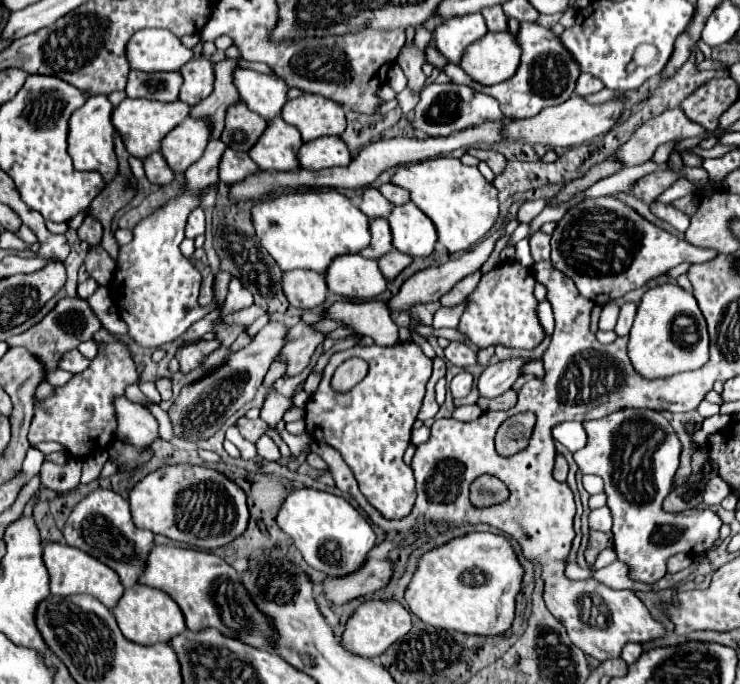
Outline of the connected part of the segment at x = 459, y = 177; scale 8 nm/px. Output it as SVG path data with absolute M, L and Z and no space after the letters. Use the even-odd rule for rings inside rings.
M440 156L400 166L390 182L410 192L410 202L432 220L438 242L450 254L466 252L486 236L498 218L498 190L484 180L476 166L466 166L458 158Z

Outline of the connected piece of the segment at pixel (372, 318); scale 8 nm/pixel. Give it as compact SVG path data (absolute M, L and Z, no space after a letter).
M338 300L330 306L330 318L346 322L356 334L370 336L380 346L392 346L398 342L398 326L386 308L384 300Z

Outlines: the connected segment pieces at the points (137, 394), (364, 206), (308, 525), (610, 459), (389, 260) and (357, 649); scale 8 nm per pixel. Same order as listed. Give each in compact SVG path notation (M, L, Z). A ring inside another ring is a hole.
M132 384L132 388L128 388L126 390L126 398L130 400L130 402L134 402L134 404L140 404L140 406L144 406L146 408L146 404L150 404L150 400L140 392L140 388L138 386L134 386Z
M368 186L362 194L362 202L360 202L358 208L366 214L368 220L372 220L372 218L378 218L378 216L386 218L390 214L390 208L394 208L394 206L376 188Z
M312 488L294 490L286 498L282 512L278 512L278 526L294 540L304 560L330 578L344 578L360 570L368 558L368 552L376 544L376 534L370 522L360 516L354 506L350 506L340 496Z
M618 410L602 420L590 420L584 424L584 430L588 434L588 444L580 452L574 454L574 460L582 474L596 474L604 480L604 494L606 494L606 506L612 512L612 534L614 534L614 550L622 562L630 568L630 578L654 584L666 574L666 560L678 552L684 554L706 554L716 540L720 538L720 526L722 520L708 508L698 510L684 510L676 514L668 514L662 510L664 498L670 494L670 482L678 470L680 464L680 452L682 444L670 426L670 422L654 410ZM624 494L636 496L636 502L629 502Z
M390 250L390 252L386 252L384 256L380 256L376 262L378 262L384 278L386 278L386 280L392 280L400 270L404 270L404 268L412 262L412 258L410 258L410 256L402 256L402 252Z
M368 600L362 602L356 612L346 622L346 630L342 634L342 644L346 650L352 650L354 654L366 656L366 658L378 658L394 640L402 638L412 628L408 610L396 602L396 600Z

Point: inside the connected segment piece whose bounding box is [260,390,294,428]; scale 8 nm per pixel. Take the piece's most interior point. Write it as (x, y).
(275, 406)

